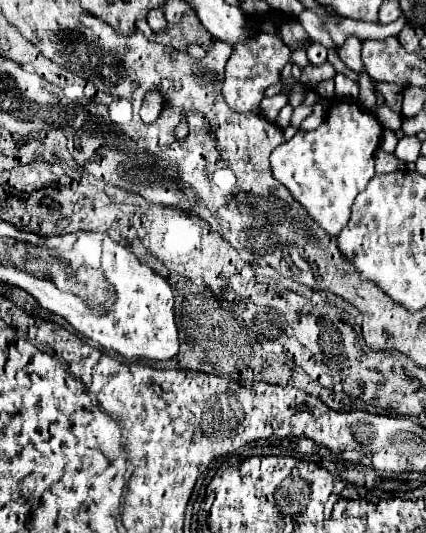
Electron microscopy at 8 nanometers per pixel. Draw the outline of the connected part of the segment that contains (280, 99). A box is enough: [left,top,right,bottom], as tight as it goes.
[259,93,288,122]

